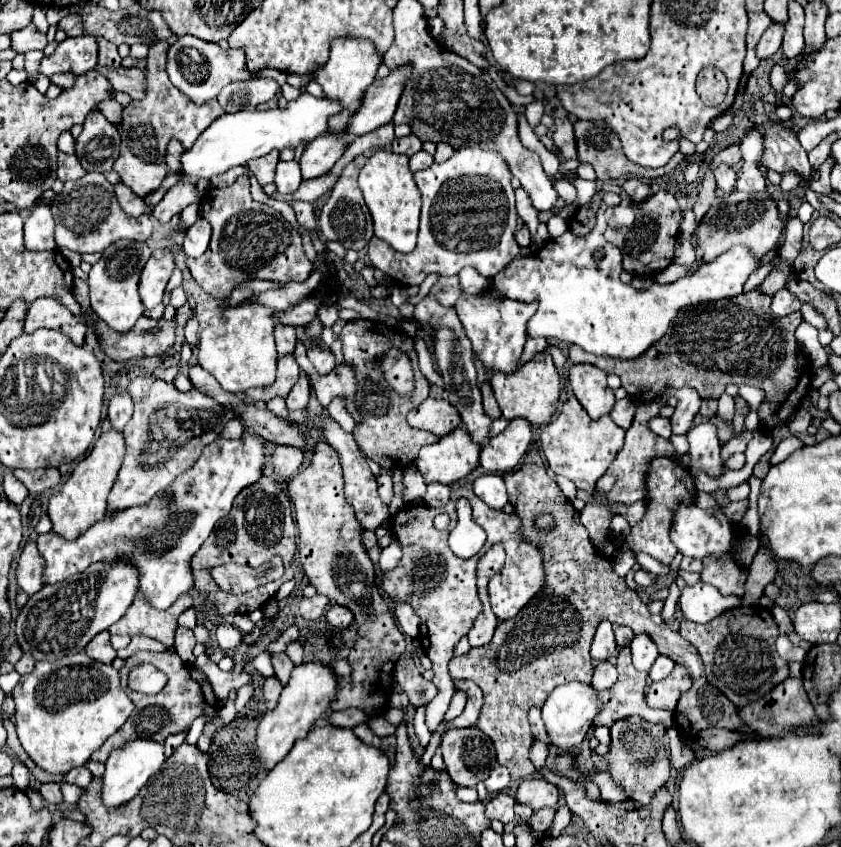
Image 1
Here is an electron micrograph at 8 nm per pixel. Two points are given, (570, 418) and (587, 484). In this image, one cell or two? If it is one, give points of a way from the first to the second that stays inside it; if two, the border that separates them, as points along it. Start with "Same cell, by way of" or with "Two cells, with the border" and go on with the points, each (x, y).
Same cell, by way of (586, 473)

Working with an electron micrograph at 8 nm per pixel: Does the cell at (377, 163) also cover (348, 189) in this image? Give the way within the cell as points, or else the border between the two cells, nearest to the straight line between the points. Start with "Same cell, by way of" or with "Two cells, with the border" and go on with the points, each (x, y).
Two cells, with the border (368, 155), (367, 162), (361, 169), (358, 184), (373, 218), (374, 236)

